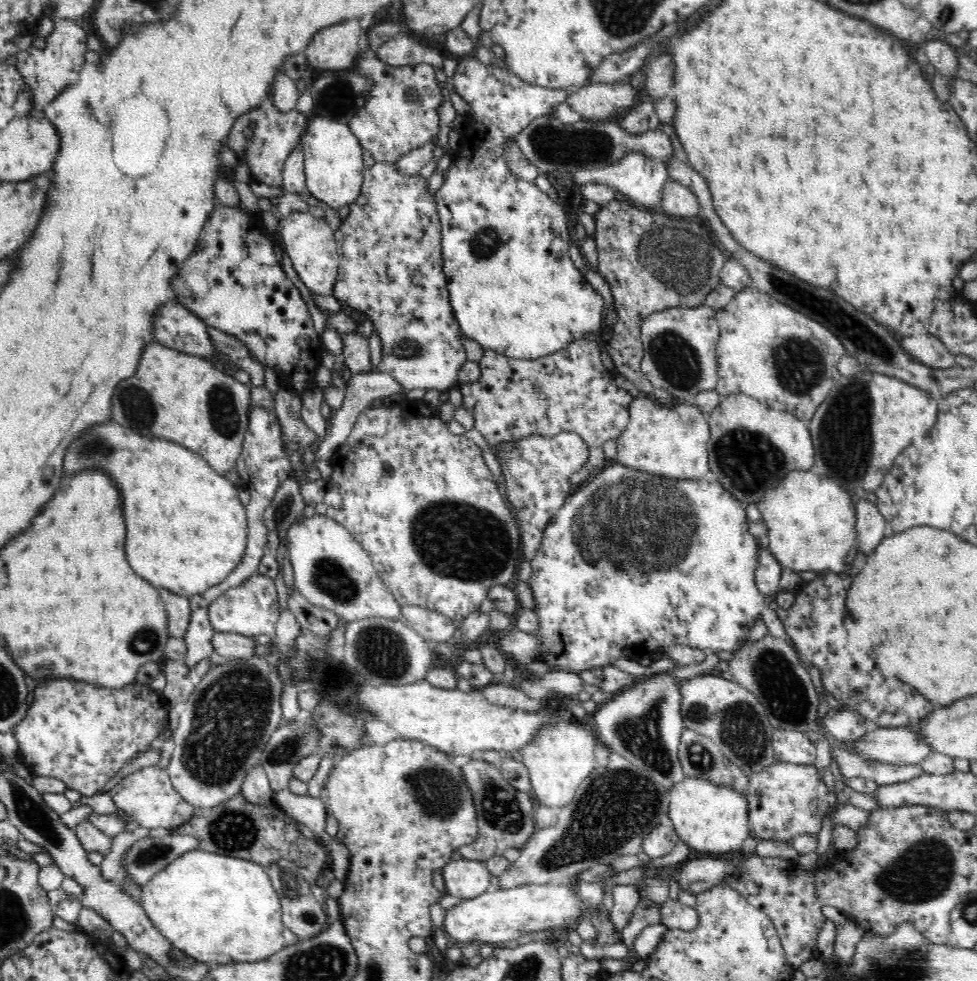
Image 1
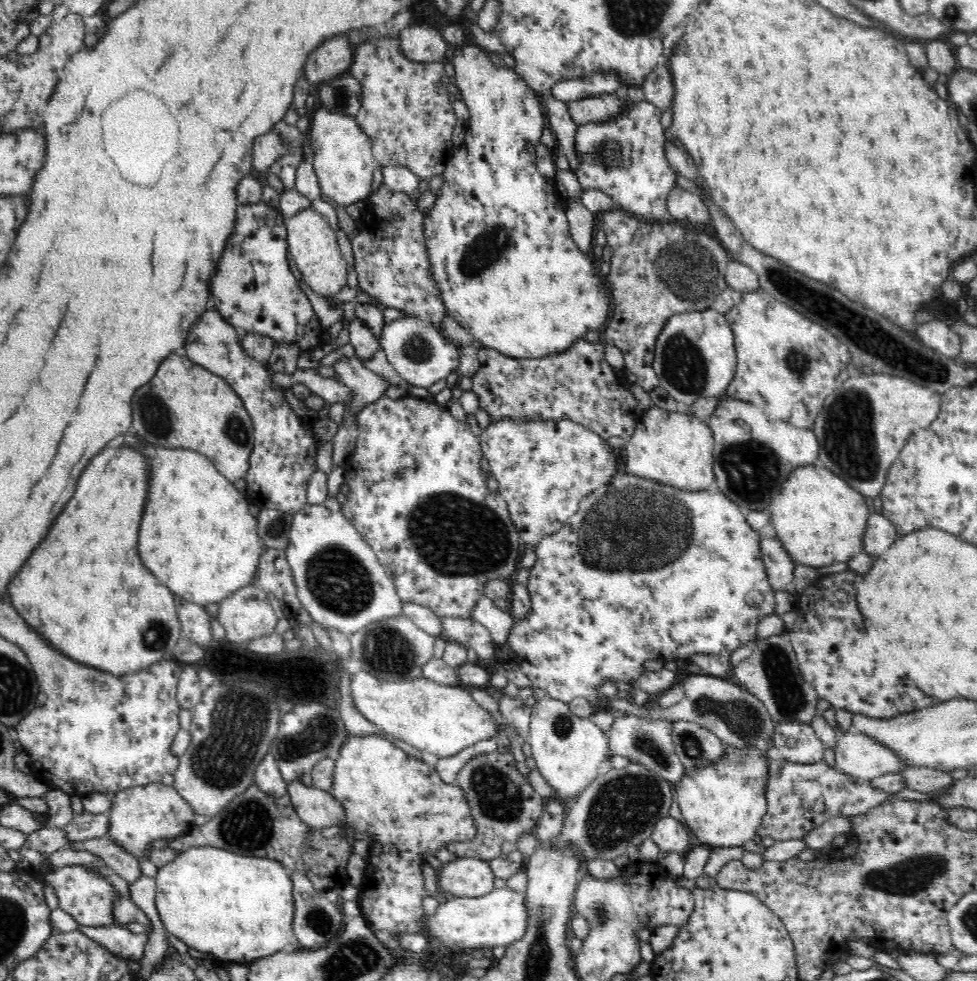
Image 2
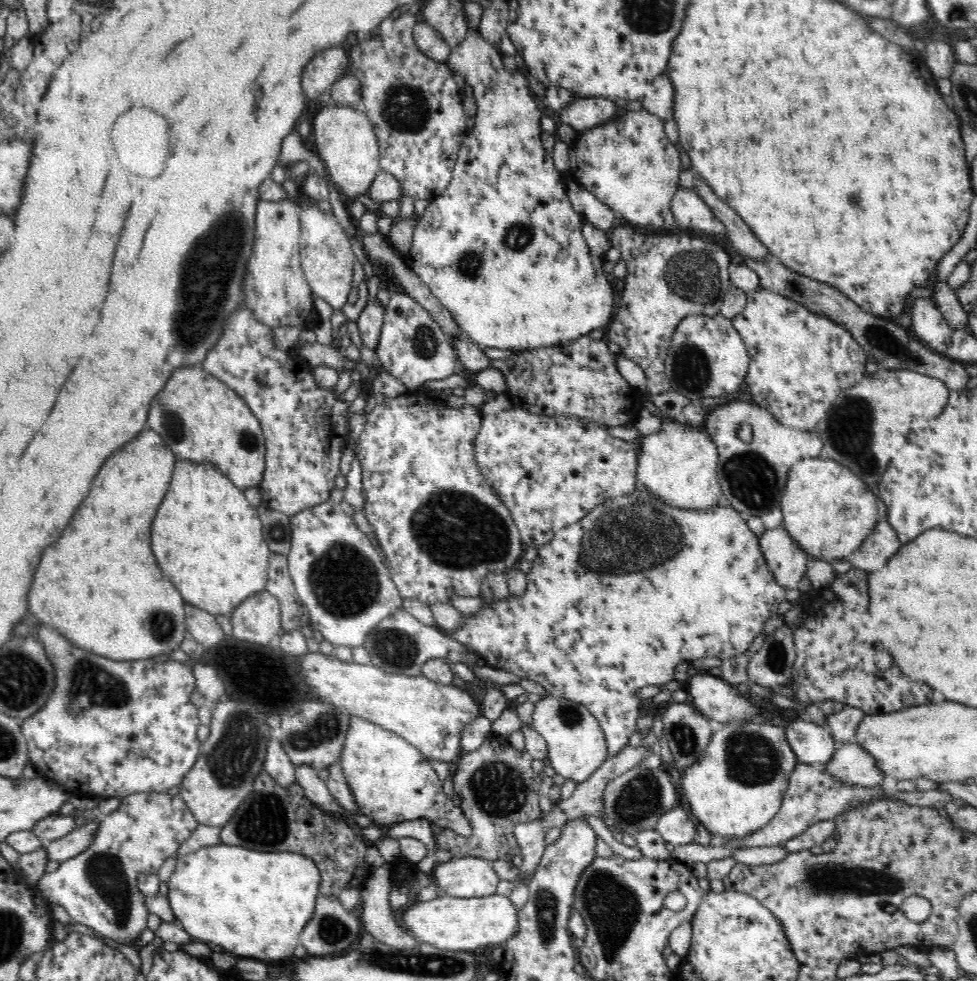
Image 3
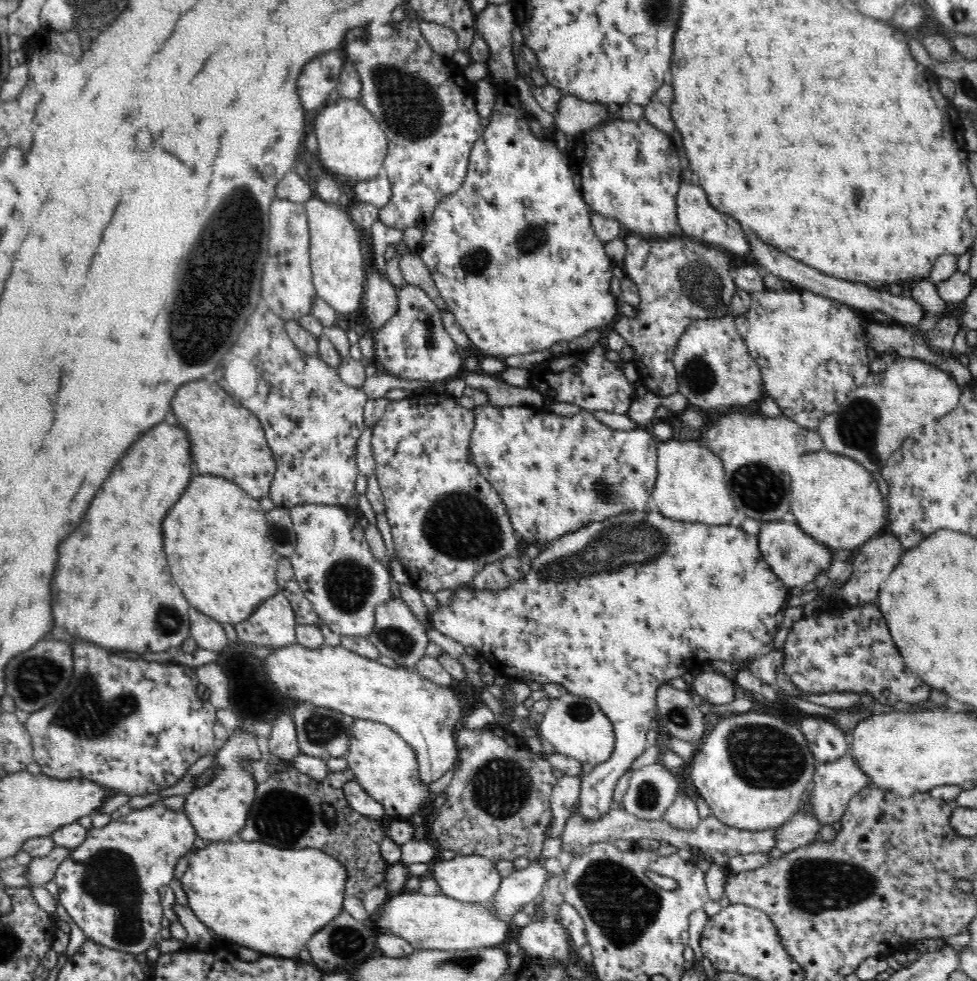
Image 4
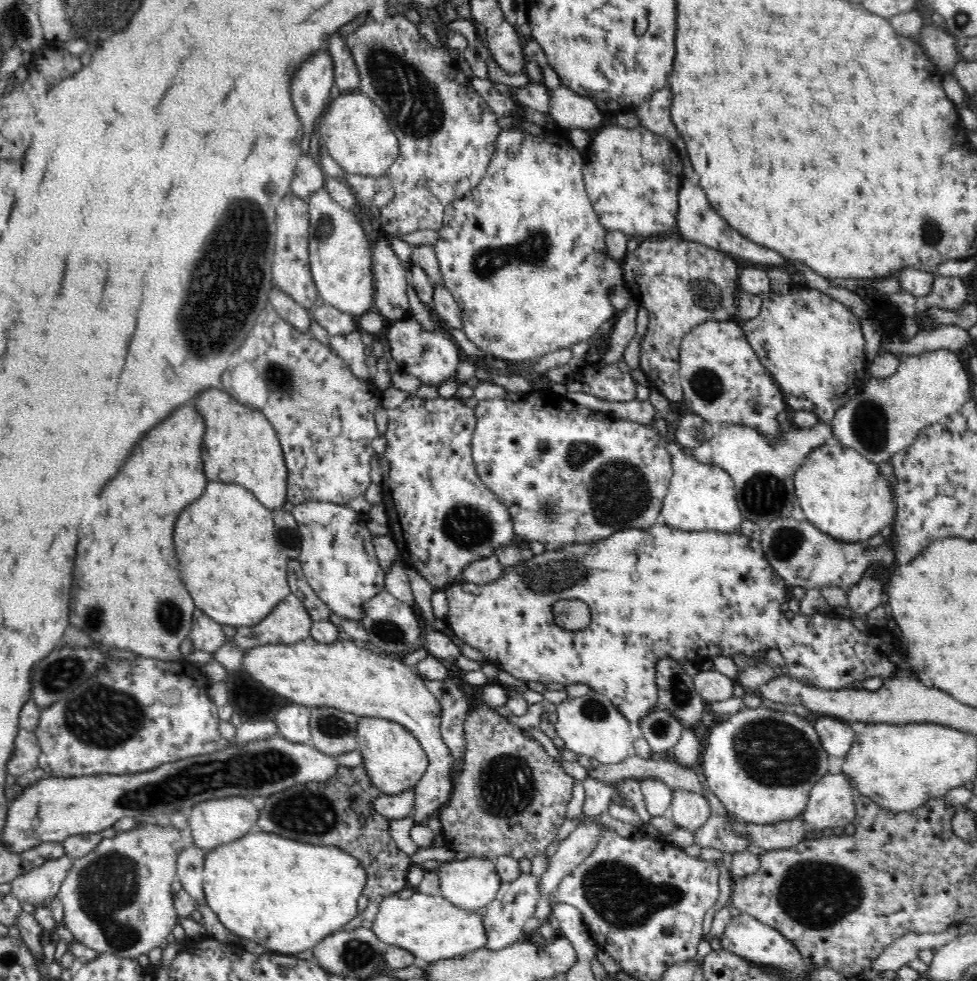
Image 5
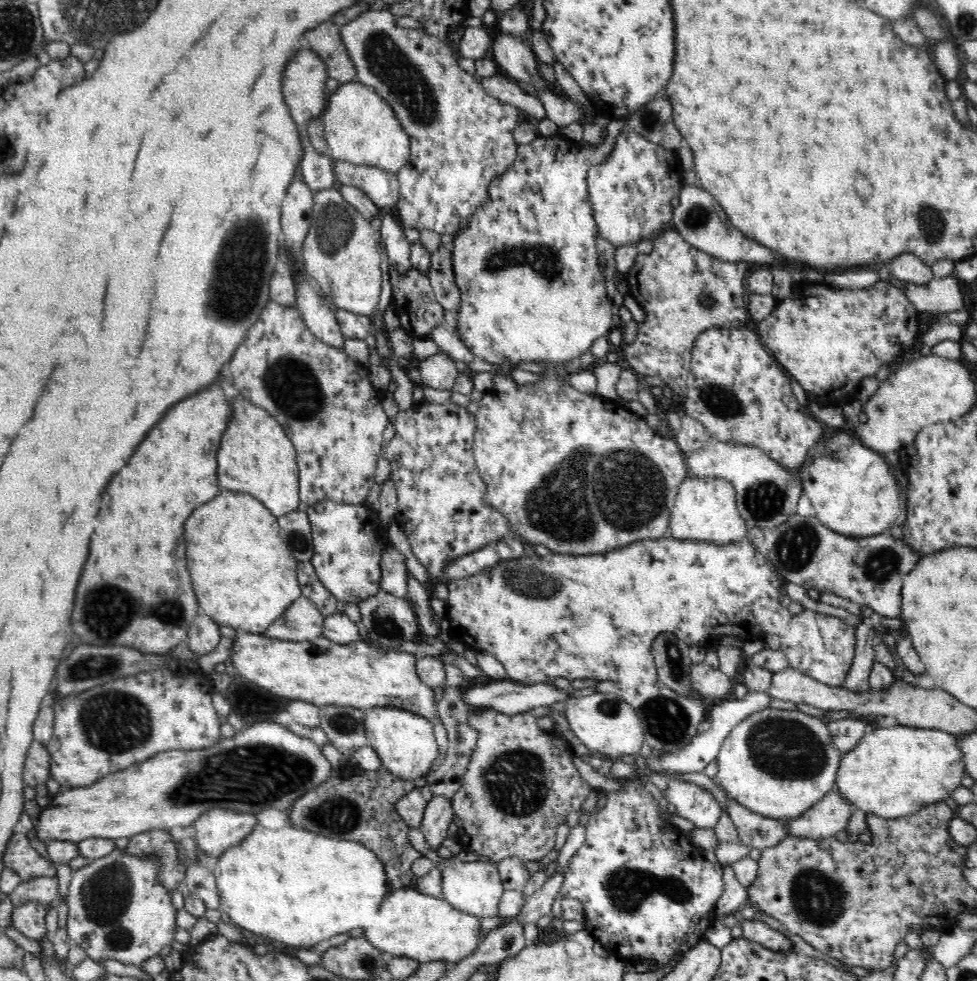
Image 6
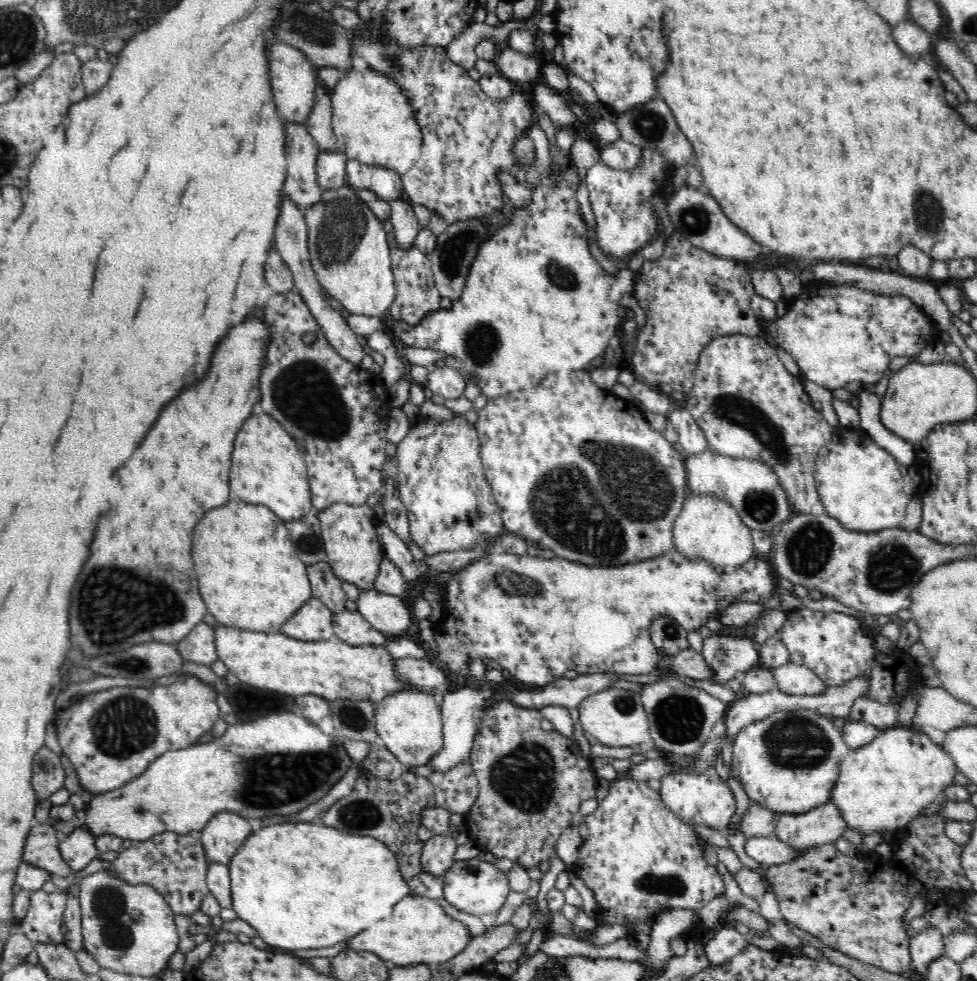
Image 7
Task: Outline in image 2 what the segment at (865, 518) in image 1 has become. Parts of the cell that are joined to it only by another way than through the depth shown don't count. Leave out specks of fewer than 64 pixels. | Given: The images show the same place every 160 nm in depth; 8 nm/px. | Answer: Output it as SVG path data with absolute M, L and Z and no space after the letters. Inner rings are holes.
M869 514L863 536L863 550L870 556L880 556L898 537L895 526L884 515Z

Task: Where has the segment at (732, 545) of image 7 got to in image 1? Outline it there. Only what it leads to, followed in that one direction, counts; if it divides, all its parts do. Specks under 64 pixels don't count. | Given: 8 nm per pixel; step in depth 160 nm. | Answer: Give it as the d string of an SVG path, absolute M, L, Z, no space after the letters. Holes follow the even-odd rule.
M651 397L632 398L630 420L617 443L616 463L676 480L698 480L708 474L710 429L705 414L690 401L661 406Z

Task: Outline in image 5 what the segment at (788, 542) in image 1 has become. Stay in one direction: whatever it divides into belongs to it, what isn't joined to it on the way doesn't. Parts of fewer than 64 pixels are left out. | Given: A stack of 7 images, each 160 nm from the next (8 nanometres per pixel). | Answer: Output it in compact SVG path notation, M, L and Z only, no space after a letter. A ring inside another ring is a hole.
M838 442L822 445L806 455L804 464L794 474L794 488L798 502L808 521L822 533L838 541L862 543L878 535L882 528L893 526L896 506L894 506L892 490L890 490L884 474L880 474L878 466L863 457L860 452L843 447Z

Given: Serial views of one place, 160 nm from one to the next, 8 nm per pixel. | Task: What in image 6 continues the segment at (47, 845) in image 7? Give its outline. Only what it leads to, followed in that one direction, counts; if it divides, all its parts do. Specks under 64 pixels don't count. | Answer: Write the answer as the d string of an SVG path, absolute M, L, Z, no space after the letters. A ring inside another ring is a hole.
M16 824L12 838L6 844L6 850L2 854L4 868L8 867L22 880L28 880L31 877L49 876L56 877L56 867L50 857L43 857L32 848L30 844L30 831L22 824Z

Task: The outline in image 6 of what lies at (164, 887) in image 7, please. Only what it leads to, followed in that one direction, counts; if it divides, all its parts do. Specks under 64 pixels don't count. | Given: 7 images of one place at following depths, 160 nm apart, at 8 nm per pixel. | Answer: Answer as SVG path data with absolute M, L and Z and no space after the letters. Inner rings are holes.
M152 829L148 832L142 832L136 834L136 836L132 836L123 852L125 852L125 854L133 854L138 858L150 856L150 854L157 854L157 858L159 858L159 880L169 891L171 891L176 890L178 884L183 882L184 878L186 878L187 862L180 863L180 861L178 861L179 849L182 848L181 846L180 848L176 847L172 835L163 830Z

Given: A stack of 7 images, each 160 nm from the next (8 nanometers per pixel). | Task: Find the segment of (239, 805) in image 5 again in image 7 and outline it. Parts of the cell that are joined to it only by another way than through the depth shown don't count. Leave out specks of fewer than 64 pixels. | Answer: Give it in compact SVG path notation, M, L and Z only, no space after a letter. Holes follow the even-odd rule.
M222 812L206 822L200 841L209 862L228 865L252 833L252 826L246 818Z

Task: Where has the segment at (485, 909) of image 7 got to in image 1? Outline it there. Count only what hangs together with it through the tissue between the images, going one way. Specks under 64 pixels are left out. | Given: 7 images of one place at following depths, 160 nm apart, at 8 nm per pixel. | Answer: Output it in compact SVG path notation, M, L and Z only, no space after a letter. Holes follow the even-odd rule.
M462 857L451 860L441 869L445 882L445 894L457 899L471 899L484 894L490 886L491 872L485 863Z

